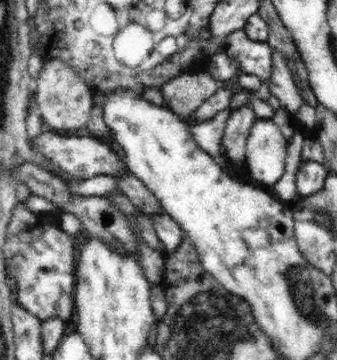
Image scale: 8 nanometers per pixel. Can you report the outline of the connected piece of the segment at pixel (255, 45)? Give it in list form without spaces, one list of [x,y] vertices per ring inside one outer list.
[[[243,29],[226,36],[222,52],[238,61],[238,74],[255,74],[262,81],[268,81],[272,74],[272,47],[267,42],[250,40]]]

